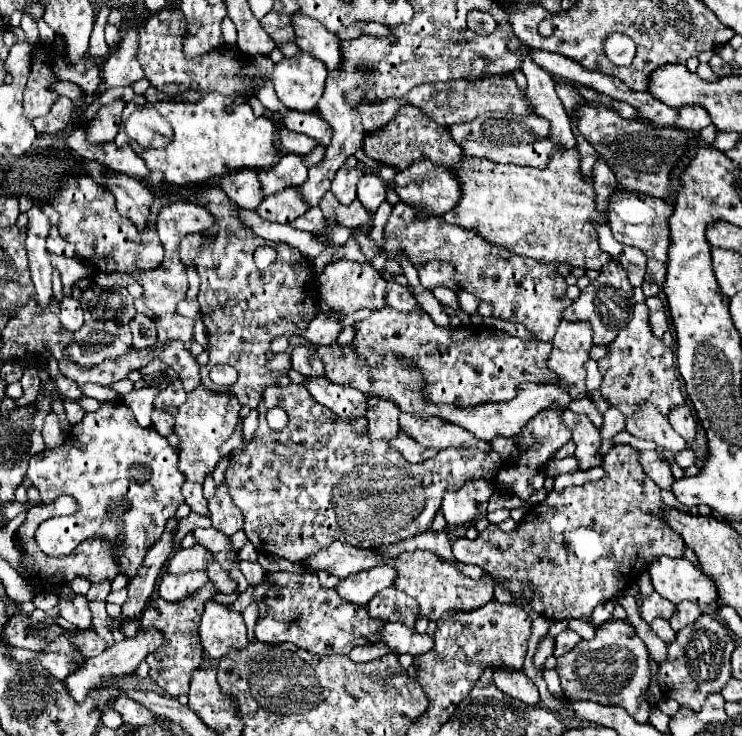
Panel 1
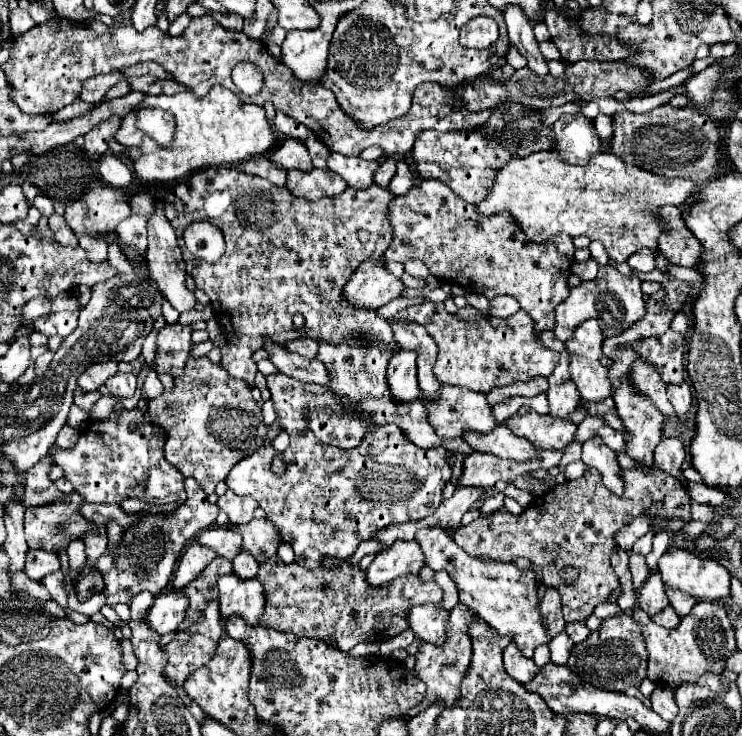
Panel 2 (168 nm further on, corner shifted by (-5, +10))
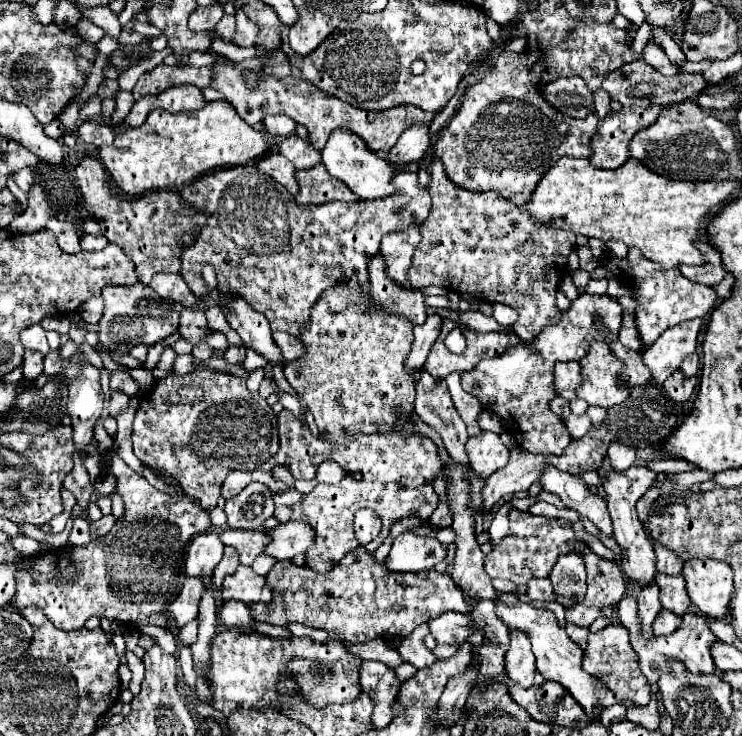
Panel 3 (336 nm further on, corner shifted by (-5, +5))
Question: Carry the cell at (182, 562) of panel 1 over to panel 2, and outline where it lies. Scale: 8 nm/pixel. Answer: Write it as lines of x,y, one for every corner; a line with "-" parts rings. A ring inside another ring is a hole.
208,528
202,532
202,544
216,550
218,556
234,560
242,550
242,538
230,528

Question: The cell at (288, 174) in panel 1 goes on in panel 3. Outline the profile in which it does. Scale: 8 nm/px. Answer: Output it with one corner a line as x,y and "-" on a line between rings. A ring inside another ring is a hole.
290,135
280,143
280,155
292,161
296,169
312,169
320,163
320,151
304,143
298,135

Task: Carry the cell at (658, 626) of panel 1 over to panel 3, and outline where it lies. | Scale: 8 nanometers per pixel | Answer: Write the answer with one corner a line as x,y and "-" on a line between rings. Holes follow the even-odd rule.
662,609
654,619
654,635
670,635
674,633
674,629
680,627
680,623
682,623
682,617

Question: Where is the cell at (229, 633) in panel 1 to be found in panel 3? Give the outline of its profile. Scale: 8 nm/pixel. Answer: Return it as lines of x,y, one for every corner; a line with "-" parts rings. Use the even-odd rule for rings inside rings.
240,565
236,573
224,577
222,599
224,601
236,599
246,605
252,605
252,603
266,603
268,605
272,601
272,593
266,587
264,577
256,575
252,571
252,567

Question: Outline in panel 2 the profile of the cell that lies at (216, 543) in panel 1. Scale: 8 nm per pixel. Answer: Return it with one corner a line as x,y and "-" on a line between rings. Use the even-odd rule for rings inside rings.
252,520
246,526
232,526
232,530
244,538
242,550
250,552
260,562
272,558
282,542
278,530
268,520

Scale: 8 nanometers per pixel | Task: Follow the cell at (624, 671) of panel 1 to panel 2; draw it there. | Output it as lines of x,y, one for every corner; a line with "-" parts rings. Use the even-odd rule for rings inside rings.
618,614
604,620
600,630
592,632
582,644
572,648
568,660
568,666
578,672
580,680
586,680
596,688
610,692
622,692
630,686
638,688
640,682
646,678
646,664
646,644
642,640
638,624
630,618
630,614

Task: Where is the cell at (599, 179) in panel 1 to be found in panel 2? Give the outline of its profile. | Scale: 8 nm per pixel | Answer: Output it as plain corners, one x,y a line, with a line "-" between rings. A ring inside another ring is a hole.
600,112
600,114
596,116
594,124
596,124
596,130
598,130
600,138
608,138
608,136
612,136
612,118
610,118
610,116
606,116
606,114

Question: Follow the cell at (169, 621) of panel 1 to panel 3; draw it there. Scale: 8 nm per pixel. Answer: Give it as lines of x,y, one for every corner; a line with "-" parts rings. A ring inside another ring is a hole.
224,547
224,557
218,563
218,569
214,569
214,577
212,577
212,585
214,585
216,591
220,591
220,585
222,585
224,575
234,573
238,565
240,565
238,553
234,553
234,549
230,549
230,547

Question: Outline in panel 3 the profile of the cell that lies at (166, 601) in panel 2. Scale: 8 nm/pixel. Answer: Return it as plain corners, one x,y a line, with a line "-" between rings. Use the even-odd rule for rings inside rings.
186,579
178,597
166,605
166,615
170,617
174,627
180,629
198,617
200,597
202,597
202,581

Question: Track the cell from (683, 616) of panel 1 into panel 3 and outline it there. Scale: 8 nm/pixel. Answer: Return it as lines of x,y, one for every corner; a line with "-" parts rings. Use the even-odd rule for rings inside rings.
658,573
656,583
660,587
660,603
662,603
662,607
682,617
690,609
690,597
686,597
682,577
680,575

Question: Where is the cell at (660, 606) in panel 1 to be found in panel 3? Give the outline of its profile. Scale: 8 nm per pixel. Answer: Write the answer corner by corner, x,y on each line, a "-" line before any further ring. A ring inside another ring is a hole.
648,585
640,591
638,595
638,613
640,613
640,625
642,625
642,633
646,633
646,637
652,635
652,621
654,617
660,613
662,605
660,605
660,589
658,585

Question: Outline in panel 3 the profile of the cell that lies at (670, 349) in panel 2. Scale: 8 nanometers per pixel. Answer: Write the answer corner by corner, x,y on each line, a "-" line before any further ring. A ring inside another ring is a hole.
692,353
692,355
686,355
684,361
680,363
680,369
678,369
684,377
694,377
698,373
698,355

